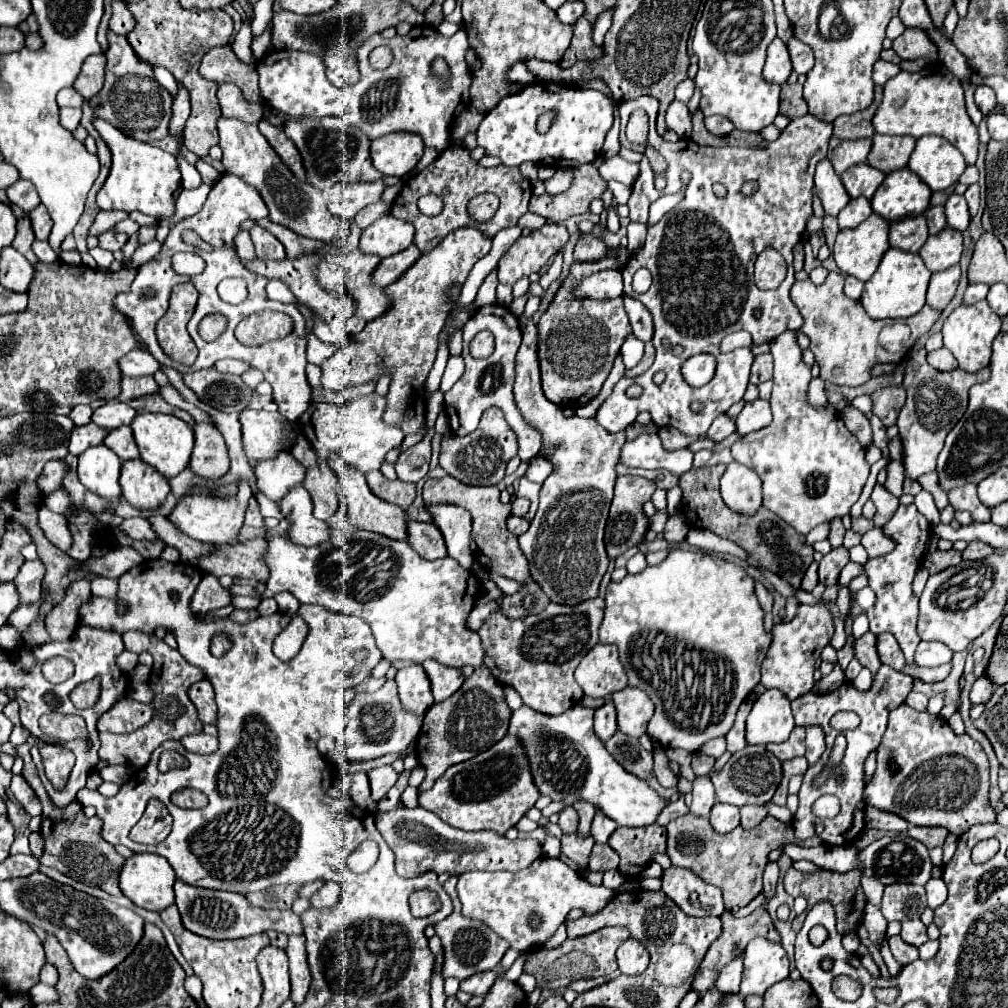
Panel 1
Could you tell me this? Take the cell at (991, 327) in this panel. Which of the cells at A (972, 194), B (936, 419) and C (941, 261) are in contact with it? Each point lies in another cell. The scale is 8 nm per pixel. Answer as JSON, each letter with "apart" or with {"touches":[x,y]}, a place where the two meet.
{"A":"apart","B":{"touches":[971,372]},"C":"apart"}

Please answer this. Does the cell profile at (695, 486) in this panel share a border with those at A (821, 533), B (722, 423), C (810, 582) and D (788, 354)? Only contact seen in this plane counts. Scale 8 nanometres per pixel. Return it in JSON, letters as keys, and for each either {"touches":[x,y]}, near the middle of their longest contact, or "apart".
{"A":{"touches":[807,541]},"B":"apart","C":{"touches":[804,573]},"D":{"touches":[784,520]}}

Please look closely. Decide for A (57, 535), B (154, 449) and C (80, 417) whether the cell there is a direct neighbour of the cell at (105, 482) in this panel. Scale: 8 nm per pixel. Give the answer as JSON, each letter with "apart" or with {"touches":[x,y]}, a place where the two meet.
{"A":"apart","B":"apart","C":"apart"}

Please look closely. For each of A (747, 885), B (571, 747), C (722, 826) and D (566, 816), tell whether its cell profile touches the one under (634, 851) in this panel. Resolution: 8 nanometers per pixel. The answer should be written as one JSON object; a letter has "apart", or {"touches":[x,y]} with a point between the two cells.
{"A":{"touches":[666,839]},"B":{"touches":[636,826]},"C":"apart","D":"apart"}

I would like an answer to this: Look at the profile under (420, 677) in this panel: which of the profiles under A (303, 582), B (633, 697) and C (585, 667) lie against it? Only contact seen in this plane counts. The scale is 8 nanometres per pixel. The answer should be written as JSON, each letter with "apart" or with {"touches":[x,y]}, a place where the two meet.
{"A":{"touches":[415,663]},"B":"apart","C":"apart"}

